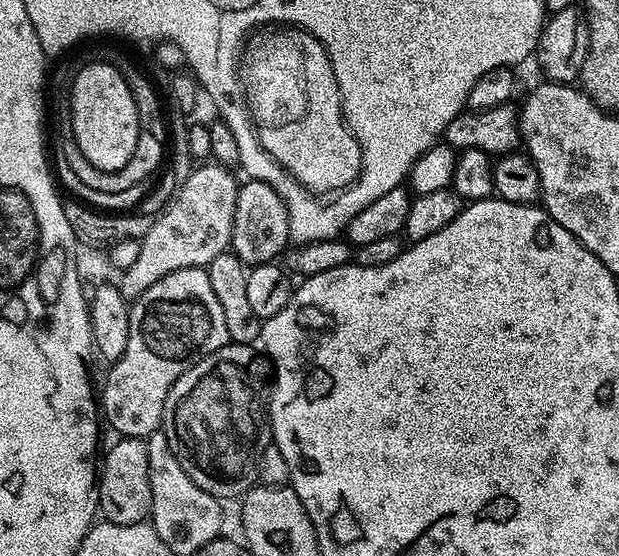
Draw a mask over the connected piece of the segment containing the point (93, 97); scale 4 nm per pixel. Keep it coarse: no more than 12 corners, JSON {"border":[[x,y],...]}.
{"border":[[89,61],[68,94],[73,138],[99,171],[135,155],[143,122],[116,64]]}

